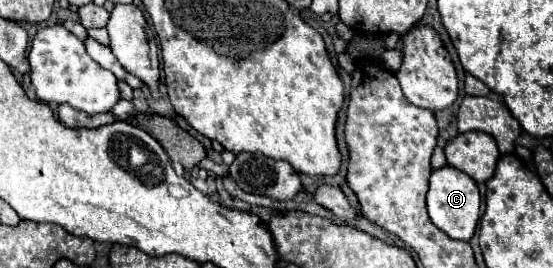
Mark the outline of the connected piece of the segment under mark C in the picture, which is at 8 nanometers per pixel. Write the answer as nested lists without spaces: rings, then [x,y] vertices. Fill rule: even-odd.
[[[450,165],[434,169],[430,175],[430,189],[428,189],[426,203],[428,203],[428,215],[432,223],[438,229],[442,229],[446,235],[462,241],[468,241],[474,235],[480,219],[480,191],[472,181],[472,177],[468,177],[466,173]]]

